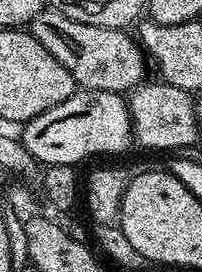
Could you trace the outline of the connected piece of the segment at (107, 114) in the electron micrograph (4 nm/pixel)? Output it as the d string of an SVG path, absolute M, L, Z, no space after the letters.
M81 89L63 103L35 115L24 122L19 139L27 151L42 166L80 166L84 157L97 157L100 153L121 153L134 140L133 120L129 118L126 98L120 93Z

